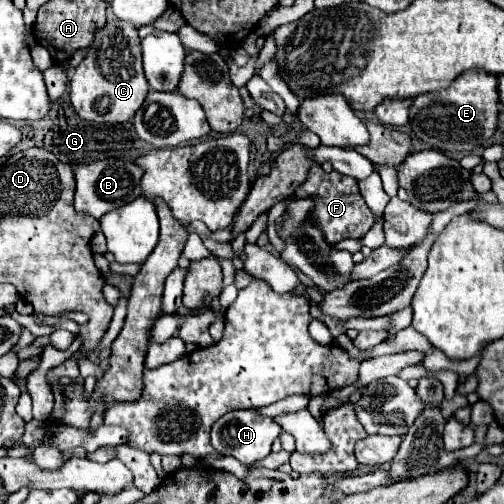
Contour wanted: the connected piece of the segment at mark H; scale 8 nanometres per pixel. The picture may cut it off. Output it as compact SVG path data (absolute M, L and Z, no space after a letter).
M250 409L228 411L220 419L216 419L216 423L212 425L210 443L216 449L216 453L230 455L230 457L236 457L244 465L252 465L252 463L264 459L270 453L270 447L272 447L274 439L280 435L280 431L282 431L280 425L274 423L272 417L264 417L264 415L250 411Z

